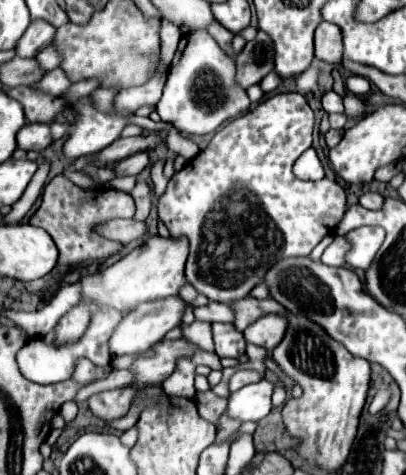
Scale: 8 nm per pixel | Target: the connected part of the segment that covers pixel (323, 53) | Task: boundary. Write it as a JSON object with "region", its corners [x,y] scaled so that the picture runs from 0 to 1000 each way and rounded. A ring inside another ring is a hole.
{"region":[[[793,46],[773,76],[773,118],[823,139],[842,126],[842,67],[828,51]]]}

